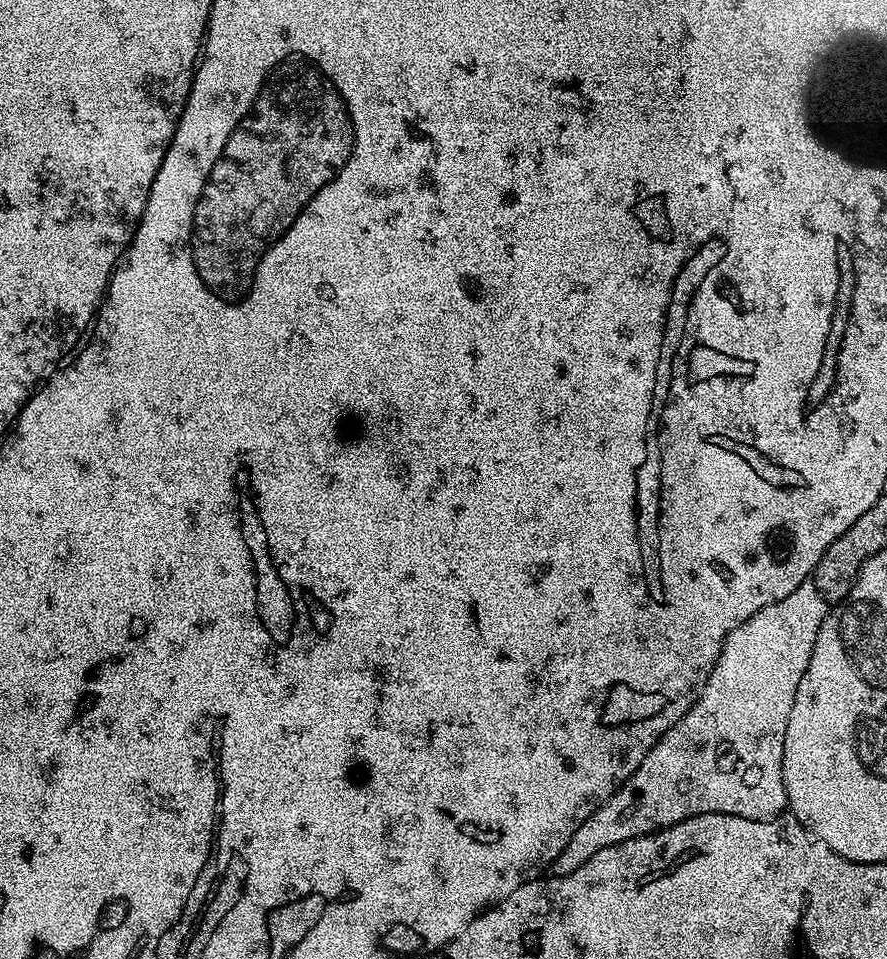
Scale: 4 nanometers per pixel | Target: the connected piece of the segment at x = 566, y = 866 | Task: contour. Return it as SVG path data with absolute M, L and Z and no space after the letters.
M809 578L802 582L802 586L798 586L798 590L786 594L786 598L782 598L778 602L770 602L770 606L762 606L762 610L758 610L758 614L746 618L746 622L742 622L742 626L734 629L724 640L718 662L709 674L706 686L700 692L700 697L689 706L688 712L682 719L674 722L674 726L670 726L670 730L666 730L666 734L662 734L662 738L648 751L646 758L642 758L638 770L634 770L634 774L630 774L628 781L621 784L616 793L602 807L591 812L586 818L586 822L582 822L582 826L578 826L578 830L574 830L574 834L570 834L570 842L566 842L562 854L558 854L558 858L554 858L554 862L550 866L551 875L565 876L570 874L574 870L578 870L578 866L582 866L582 862L590 862L590 858L594 858L594 854L598 854L598 850L606 850L606 846L614 846L618 842L626 842L630 838L648 836L651 832L660 832L663 828L674 826L686 818L694 818L698 814L734 814L738 818L750 818L751 820L771 820L781 815L788 807L788 799L784 789L784 739L786 738L786 726L790 722L790 706L794 706L794 694L798 694L798 682L802 682L802 674L806 674L806 666L810 666L810 654L814 650L818 630L822 630L822 622L827 618L829 611L830 605L827 600L822 598L815 579Z

